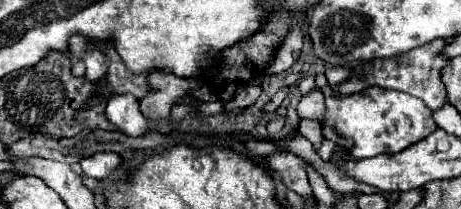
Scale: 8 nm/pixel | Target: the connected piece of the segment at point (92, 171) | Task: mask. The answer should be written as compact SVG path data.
M101 152L101 154L95 154L95 156L83 158L81 160L81 168L83 168L83 172L87 176L101 180L101 178L109 176L119 166L119 162L121 162L119 154L115 154L115 152Z

